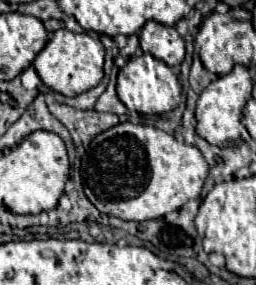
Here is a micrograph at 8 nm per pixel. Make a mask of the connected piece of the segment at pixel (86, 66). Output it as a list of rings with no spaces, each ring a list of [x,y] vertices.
[[[59,29],[35,57],[33,67],[49,89],[67,97],[75,97],[99,85],[99,81],[103,79],[103,57],[105,49],[99,39],[91,37],[89,33],[71,33],[67,29]]]

